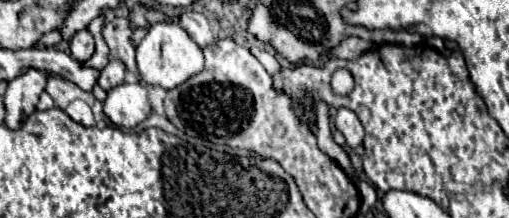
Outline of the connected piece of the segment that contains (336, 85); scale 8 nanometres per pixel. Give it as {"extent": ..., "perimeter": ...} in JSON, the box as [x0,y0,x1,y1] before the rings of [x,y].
{"extent":[331,69,353,95],"perimeter":[[[337,69],[337,71],[333,73],[331,85],[333,85],[333,91],[335,91],[335,93],[347,95],[347,93],[353,89],[353,77],[351,77],[351,73],[349,73],[347,69]]]}

